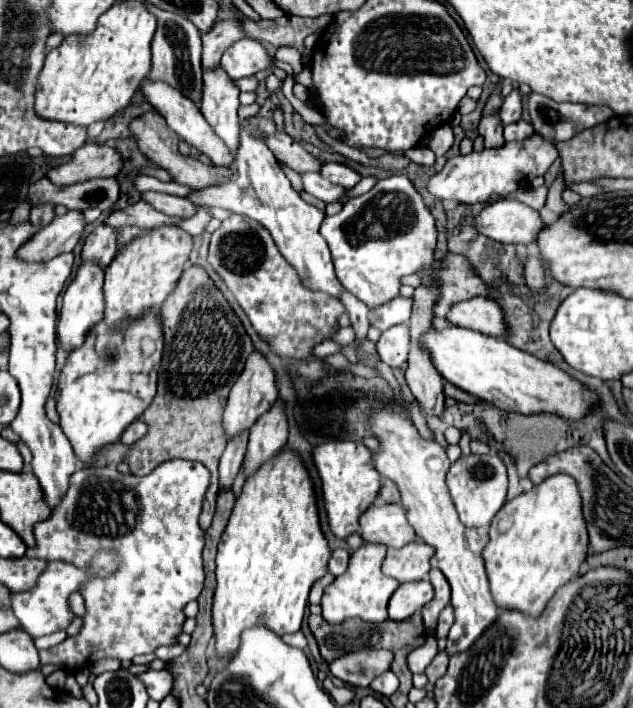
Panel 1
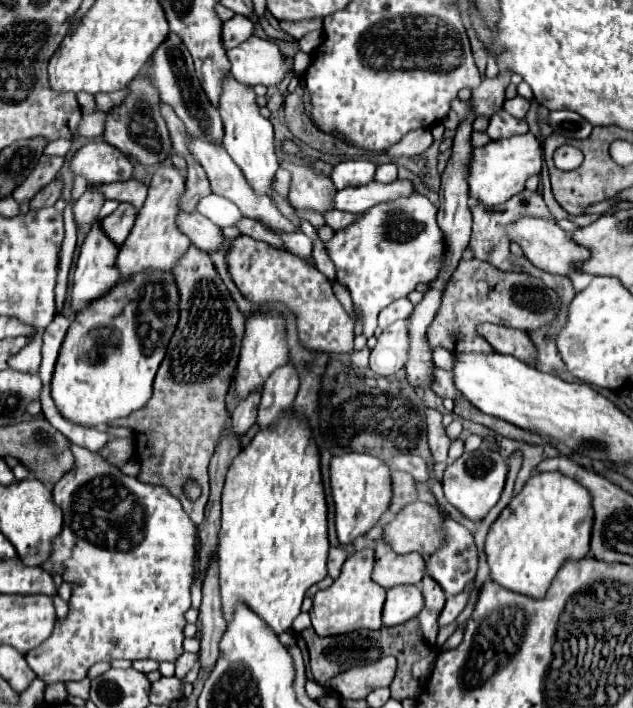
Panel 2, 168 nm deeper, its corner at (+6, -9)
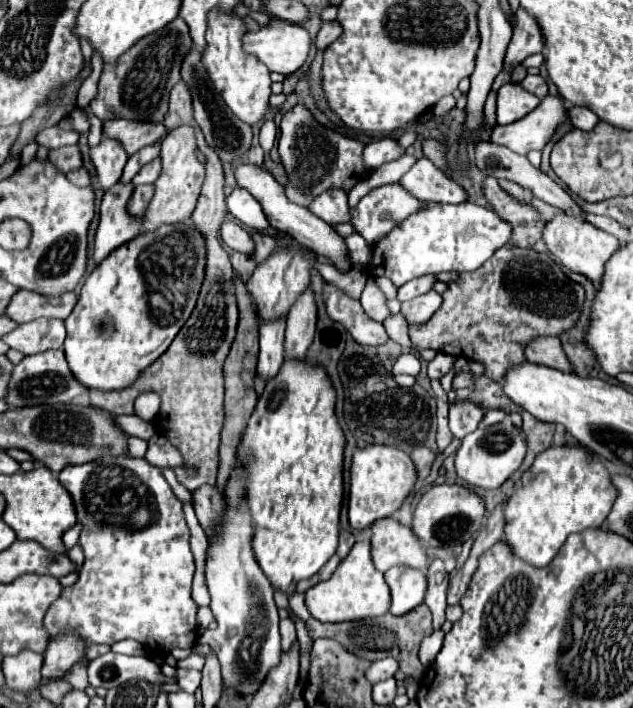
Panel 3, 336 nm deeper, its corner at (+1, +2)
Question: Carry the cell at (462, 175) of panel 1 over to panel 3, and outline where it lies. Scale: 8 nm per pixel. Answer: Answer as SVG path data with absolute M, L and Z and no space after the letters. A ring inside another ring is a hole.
M546 95L534 111L522 117L522 121L502 127L496 125L490 141L526 155L530 149L542 149L566 119L568 109L562 99L556 95Z

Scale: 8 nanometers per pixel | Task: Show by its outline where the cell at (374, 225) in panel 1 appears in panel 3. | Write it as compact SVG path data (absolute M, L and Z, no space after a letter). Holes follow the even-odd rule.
M470 201L462 205L428 203L422 213L414 213L414 217L402 221L402 225L394 227L388 237L374 245L368 271L374 277L392 279L396 287L426 273L474 271L484 265L496 249L508 245L510 239L512 225L500 215L496 215L492 209L474 205Z

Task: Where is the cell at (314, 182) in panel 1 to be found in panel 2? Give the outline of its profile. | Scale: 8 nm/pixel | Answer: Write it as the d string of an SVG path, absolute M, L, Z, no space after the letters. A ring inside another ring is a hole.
M395 180L391 184L371 182L371 184L365 184L365 186L339 190L333 198L333 208L359 214L359 212L365 212L367 208L371 208L373 204L393 200L397 196L411 192L411 190L413 190L413 186L411 186L409 180Z

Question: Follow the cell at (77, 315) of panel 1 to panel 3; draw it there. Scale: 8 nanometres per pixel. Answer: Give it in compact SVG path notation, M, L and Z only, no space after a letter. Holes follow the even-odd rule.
M118 181L104 193L104 199L100 205L100 225L98 225L96 243L94 243L96 263L108 257L108 253L114 251L116 247L140 235L142 219L128 213L128 201L132 191L134 191L132 183L124 185L122 181Z

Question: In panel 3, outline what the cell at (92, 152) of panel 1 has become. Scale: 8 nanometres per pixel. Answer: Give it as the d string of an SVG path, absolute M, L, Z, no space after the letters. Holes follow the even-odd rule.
M110 119L104 123L104 137L114 137L126 149L126 153L136 153L138 149L156 143L166 135L162 123L152 121L132 121L132 119Z

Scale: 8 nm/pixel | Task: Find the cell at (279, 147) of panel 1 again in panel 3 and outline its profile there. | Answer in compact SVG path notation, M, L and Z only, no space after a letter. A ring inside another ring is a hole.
M330 189L330 193L322 193L318 199L312 201L308 207L314 215L324 219L328 225L348 223L350 221L350 207L348 197L342 189Z

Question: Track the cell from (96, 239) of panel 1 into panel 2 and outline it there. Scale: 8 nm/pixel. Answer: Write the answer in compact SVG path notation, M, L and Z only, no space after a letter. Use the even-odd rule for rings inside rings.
M121 202L113 214L109 214L107 218L101 220L101 230L107 234L107 238L115 246L121 246L133 228L135 216L137 216L135 208L127 202Z

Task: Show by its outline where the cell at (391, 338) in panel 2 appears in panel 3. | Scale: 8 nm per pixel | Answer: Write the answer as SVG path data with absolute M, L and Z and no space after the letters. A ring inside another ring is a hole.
M430 291L430 293L424 293L422 297L416 297L414 301L402 303L402 313L408 317L408 323L422 323L422 321L428 321L432 313L440 309L440 305L442 305L442 295L436 291Z

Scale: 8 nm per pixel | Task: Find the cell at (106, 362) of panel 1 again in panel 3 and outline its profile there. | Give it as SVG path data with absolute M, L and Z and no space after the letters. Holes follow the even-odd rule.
M192 221L162 225L156 231L140 233L132 241L120 245L120 249L114 249L90 273L90 277L82 285L76 307L64 321L68 331L64 341L64 353L74 377L78 377L82 385L102 391L124 389L132 385L138 379L140 371L168 349L176 333L188 321L198 301L198 293L204 281L204 269L206 241Z

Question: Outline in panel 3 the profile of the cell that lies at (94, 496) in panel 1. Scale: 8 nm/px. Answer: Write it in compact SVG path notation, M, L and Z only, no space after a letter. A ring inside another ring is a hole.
M122 455L122 457L102 457L102 459L98 459L94 463L86 463L86 465L70 465L66 469L62 469L58 479L68 489L68 493L72 495L78 521L82 523L82 533L80 533L80 541L78 543L84 549L84 567L82 567L76 583L72 586L64 587L60 597L50 605L50 609L46 613L44 625L46 625L48 633L50 633L50 637L56 637L62 629L76 627L78 633L86 639L88 645L90 643L112 645L112 643L116 643L120 639L128 639L130 637L130 639L140 641L150 651L156 651L156 653L164 651L162 655L168 655L166 651L170 651L172 647L180 647L180 649L192 647L196 643L196 609L198 609L198 605L190 597L190 587L192 587L192 577L194 577L194 557L192 557L192 551L190 551L190 531L188 531L188 525L184 521L182 503L172 493L172 489L166 483L162 471L158 467L150 465L146 459L136 459L136 457L130 457L130 455Z

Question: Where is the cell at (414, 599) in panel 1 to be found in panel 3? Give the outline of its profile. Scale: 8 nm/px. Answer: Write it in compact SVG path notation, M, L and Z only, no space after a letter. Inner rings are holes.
M394 565L384 573L384 579L392 591L392 615L406 615L424 601L426 573L406 565Z

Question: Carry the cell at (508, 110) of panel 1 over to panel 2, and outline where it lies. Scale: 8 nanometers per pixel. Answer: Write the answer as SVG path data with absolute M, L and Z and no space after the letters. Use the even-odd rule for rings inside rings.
M515 96L513 100L505 100L503 110L505 110L507 114L515 116L515 118L525 118L525 114L527 114L529 106L531 106L531 104L529 104L529 100L525 100L525 98L521 98L521 96Z

